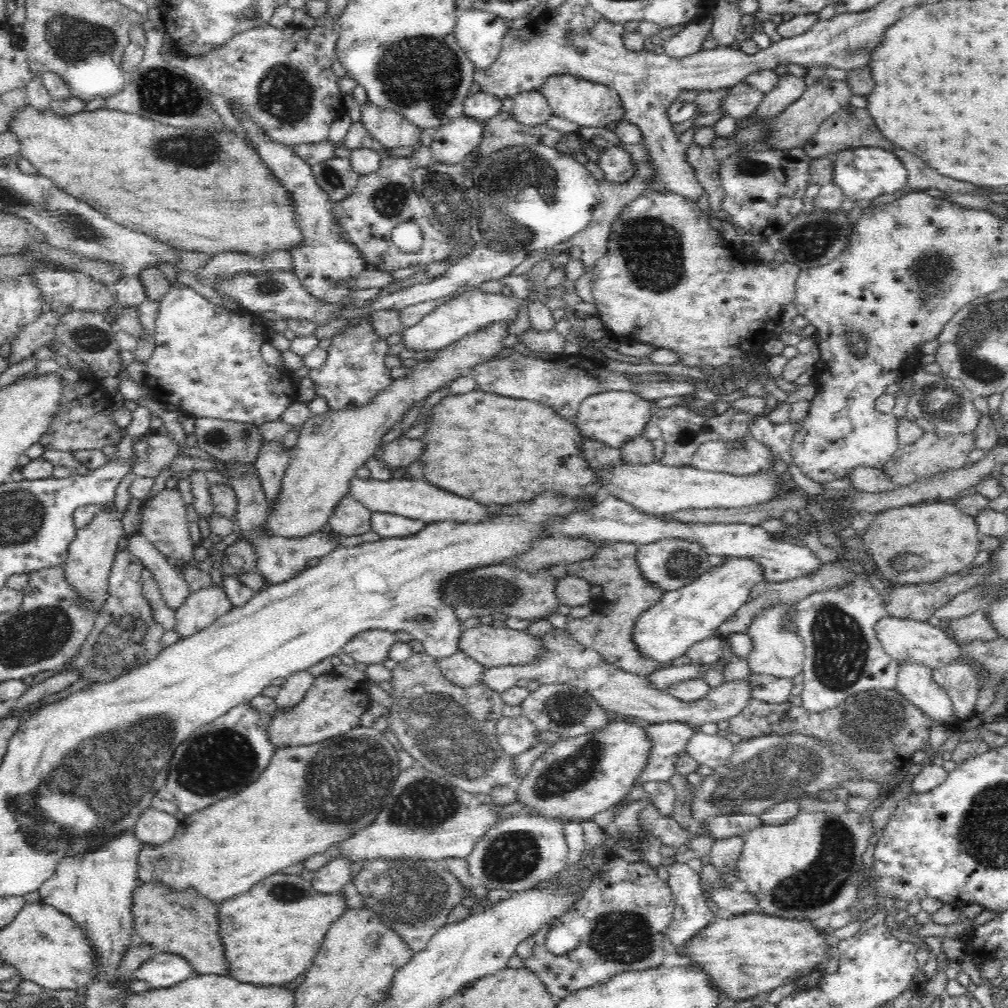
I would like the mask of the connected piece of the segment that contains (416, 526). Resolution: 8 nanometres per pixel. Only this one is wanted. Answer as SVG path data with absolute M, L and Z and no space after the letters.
M372 512L371 514L371 530L379 534L382 539L412 536L427 525L423 520L406 518L400 515L382 512Z

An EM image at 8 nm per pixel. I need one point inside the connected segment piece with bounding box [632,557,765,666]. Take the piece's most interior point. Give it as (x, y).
(683, 617)

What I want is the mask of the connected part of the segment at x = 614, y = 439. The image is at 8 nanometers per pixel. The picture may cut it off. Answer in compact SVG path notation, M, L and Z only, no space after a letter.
M610 391L585 398L579 406L575 425L584 437L620 450L626 442L643 434L651 416L650 401L633 392Z

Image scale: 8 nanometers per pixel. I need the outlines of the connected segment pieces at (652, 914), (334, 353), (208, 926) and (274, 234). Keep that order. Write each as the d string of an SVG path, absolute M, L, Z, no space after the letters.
M613 852L607 858L609 858L609 861L605 864L603 871L593 874L588 890L582 893L582 897L574 903L571 911L564 916L564 918L592 920L592 928L580 940L580 946L576 950L572 950L570 954L566 954L566 956L552 954L546 948L547 928L552 928L552 924L548 924L535 934L534 948L531 950L531 955L523 962L526 967L538 975L538 978L542 979L550 994L561 999L578 990L602 984L618 973L660 966L666 955L661 940L670 922L672 922L672 914L675 908L675 900L669 883L660 879L656 869L650 867L644 856L641 856L639 863L627 862L620 855Z
M358 321L353 326L346 327L338 331L331 338L331 345L327 348L327 359L324 364L317 369L310 369L307 376L313 380L315 386L315 396L318 398L326 398L330 413L342 410L355 410L362 408L366 404L370 404L380 392L388 390L394 382L394 378L390 375L390 368L386 367L384 360L388 356L388 348L390 345L386 343L386 339L374 332L371 321Z
M161 882L148 883L139 884L133 895L136 937L145 944L154 944L164 953L185 958L197 975L228 975L228 962L224 958L224 946L218 930L218 904L202 898L196 890L176 893Z
M28 104L15 114L13 121L10 121L9 131L20 141L20 156L32 163L34 169L38 171L39 176L48 178L58 189L62 189L69 196L90 204L92 208L105 218L132 230L152 236L162 243L168 243L182 252L196 251L206 253L212 257L220 254L220 252L238 252L263 257L266 253L271 253L278 249L289 252L290 249L295 248L296 245L302 242L303 238L300 226L296 224L294 214L292 214L294 212L294 209L292 209L294 201L290 199L290 193L272 175L272 171L266 167L266 163L262 161L260 154L256 152L257 150L254 150L250 144L246 144L244 140L228 128L226 131L219 132L208 132L204 129L175 128L174 126L166 126L149 118L144 118L142 115L106 108L94 111L86 111L84 109L76 114L60 116L54 113L51 107L38 110Z

